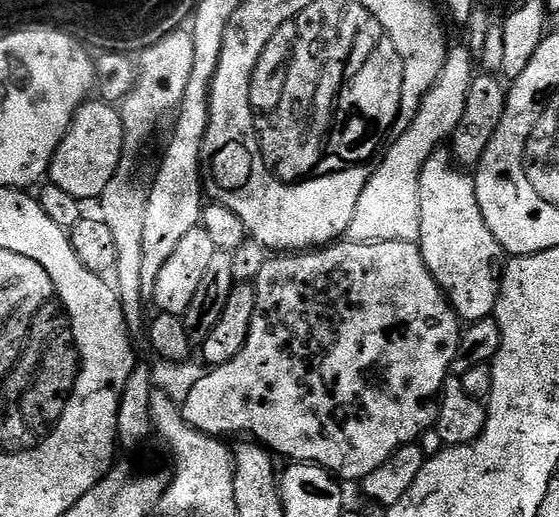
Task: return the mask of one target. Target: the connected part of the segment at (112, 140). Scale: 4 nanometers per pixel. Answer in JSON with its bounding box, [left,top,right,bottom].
[48,100,125,200]

